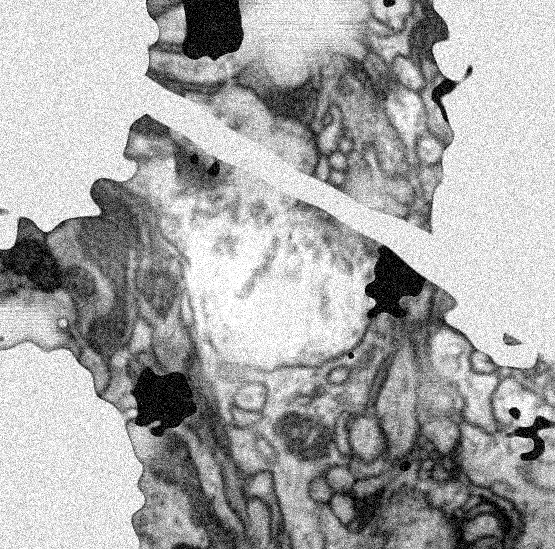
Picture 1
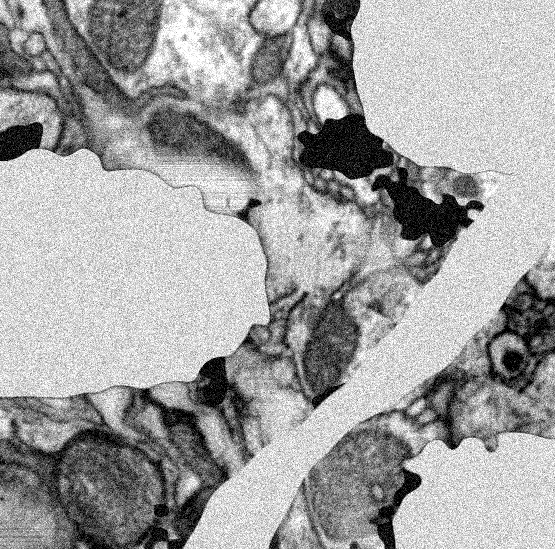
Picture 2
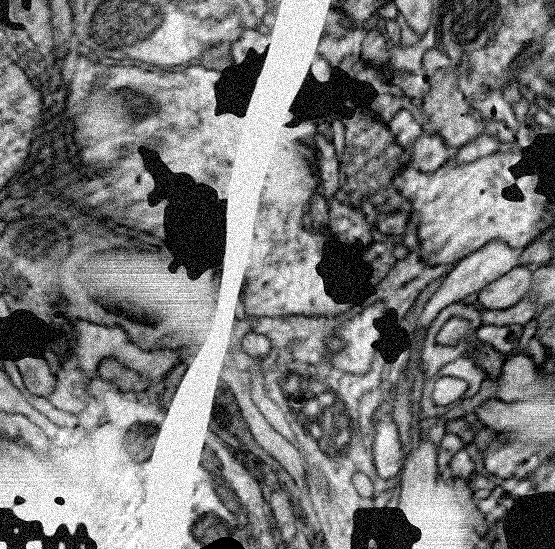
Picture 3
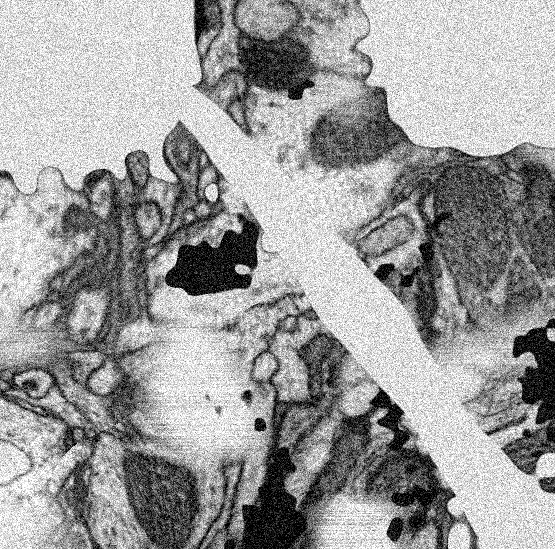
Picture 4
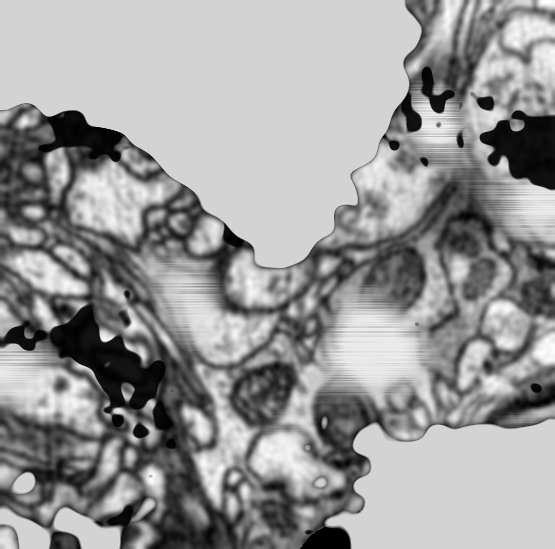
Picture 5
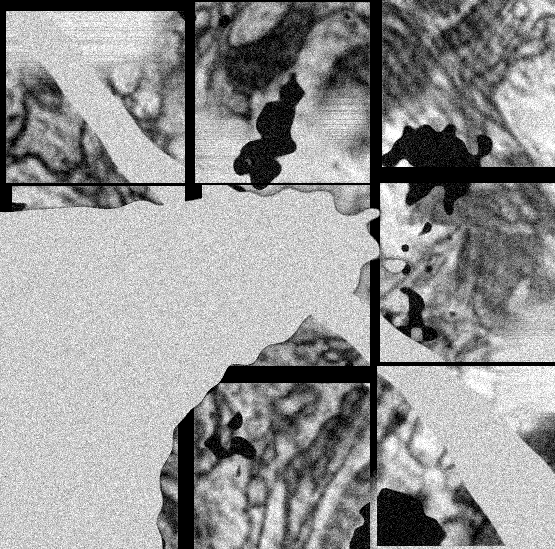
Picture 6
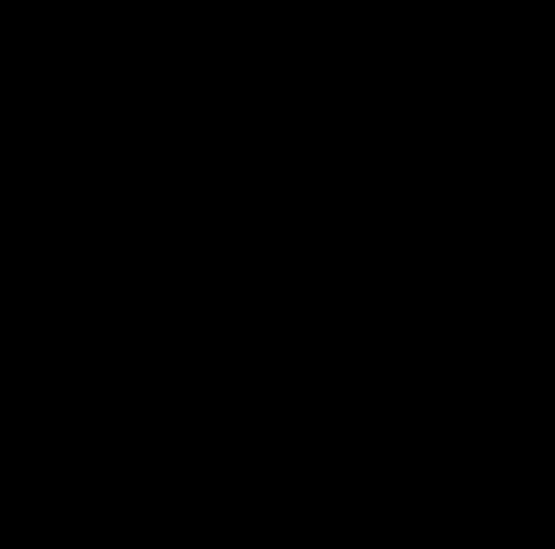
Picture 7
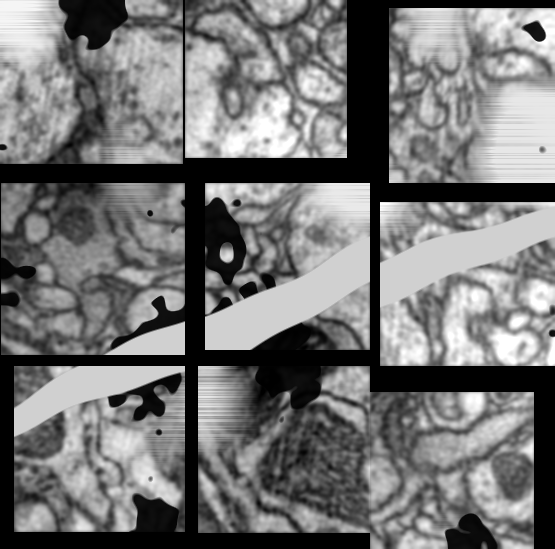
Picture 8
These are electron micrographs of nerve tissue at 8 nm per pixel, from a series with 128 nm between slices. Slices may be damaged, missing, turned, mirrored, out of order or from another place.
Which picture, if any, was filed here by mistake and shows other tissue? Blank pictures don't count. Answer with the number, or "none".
none

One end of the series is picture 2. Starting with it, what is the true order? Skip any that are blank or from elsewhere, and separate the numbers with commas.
2, 4, 6, 1, 3, 5, 8

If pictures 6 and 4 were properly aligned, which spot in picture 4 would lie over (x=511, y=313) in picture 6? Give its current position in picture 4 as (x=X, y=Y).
(x=502, y=308)

